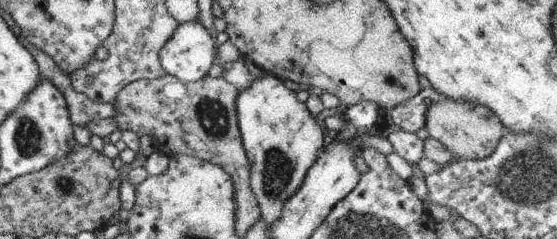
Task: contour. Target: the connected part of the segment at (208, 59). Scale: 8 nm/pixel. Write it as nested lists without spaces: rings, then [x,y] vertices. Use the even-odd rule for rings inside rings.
[[[199,18],[184,23],[178,23],[173,34],[161,47],[158,57],[162,74],[171,75],[182,83],[192,83],[199,80],[214,64],[216,46],[208,30],[200,23]]]

